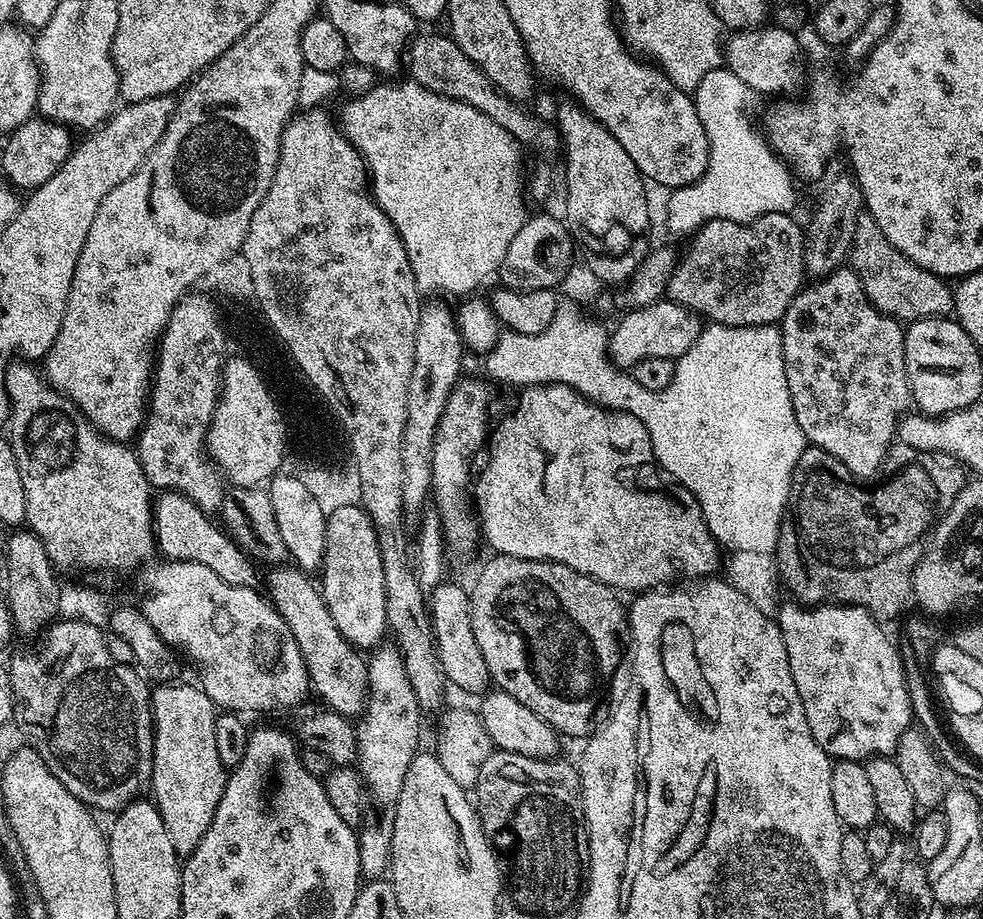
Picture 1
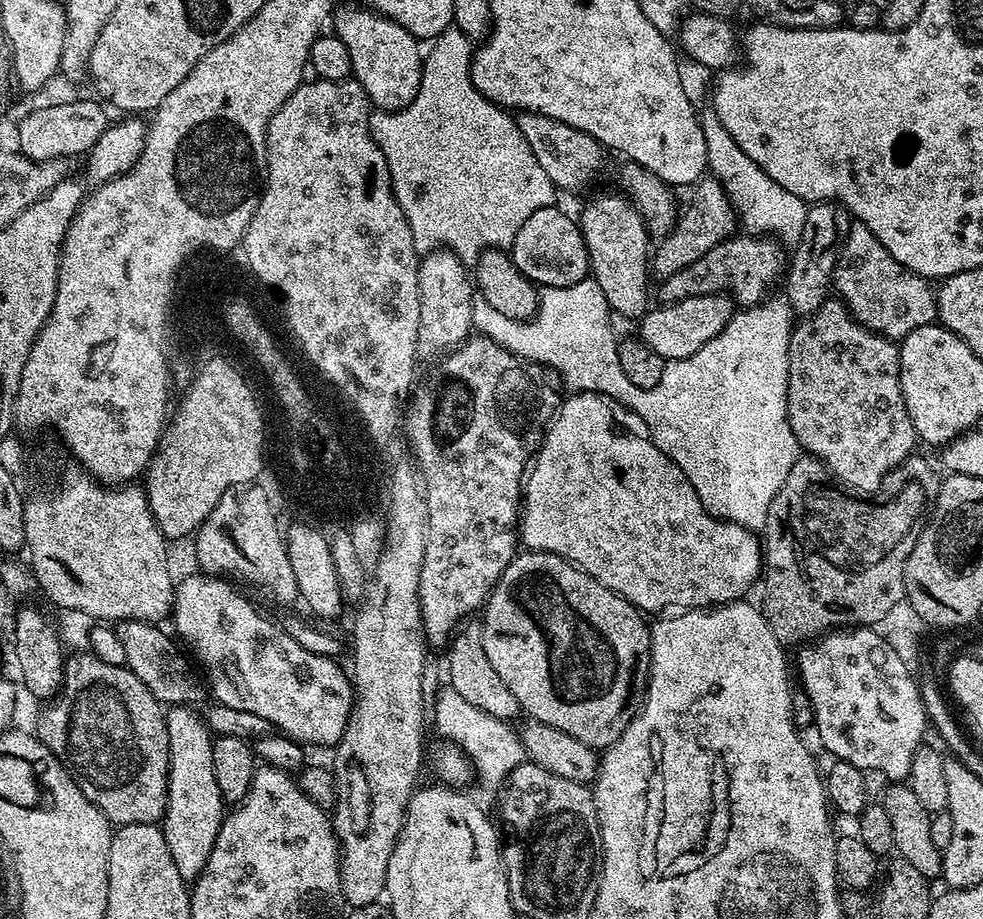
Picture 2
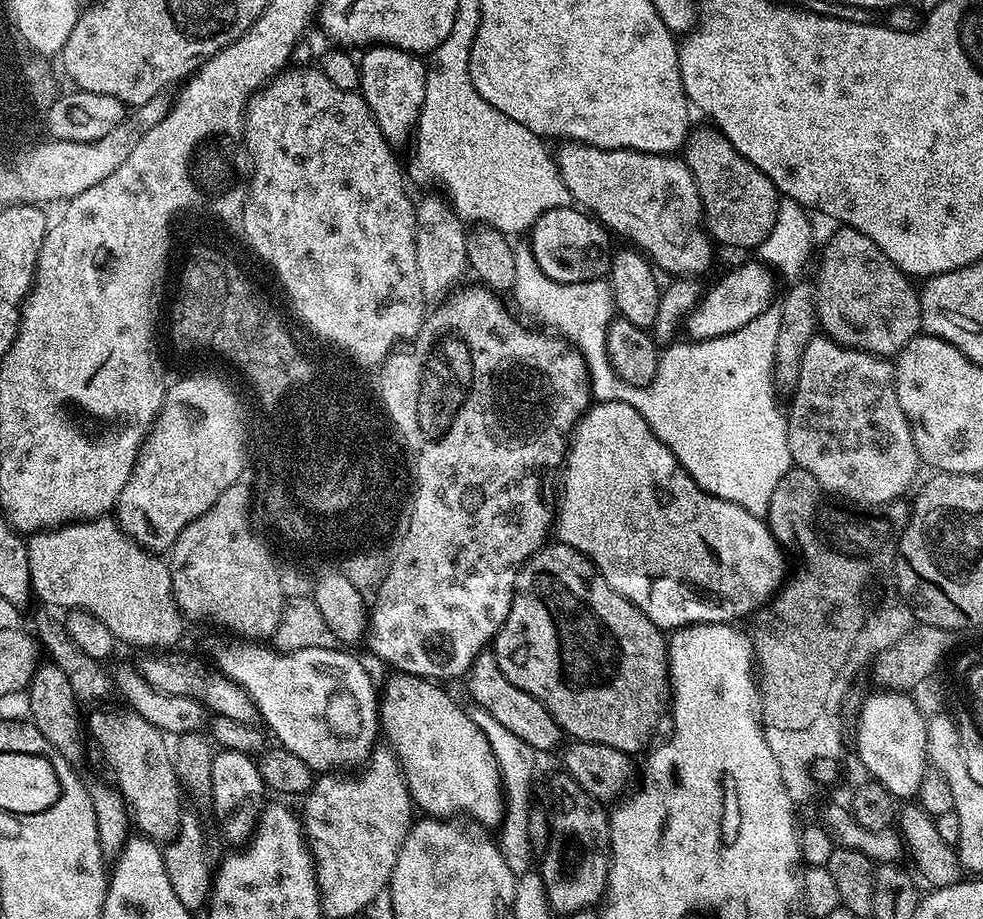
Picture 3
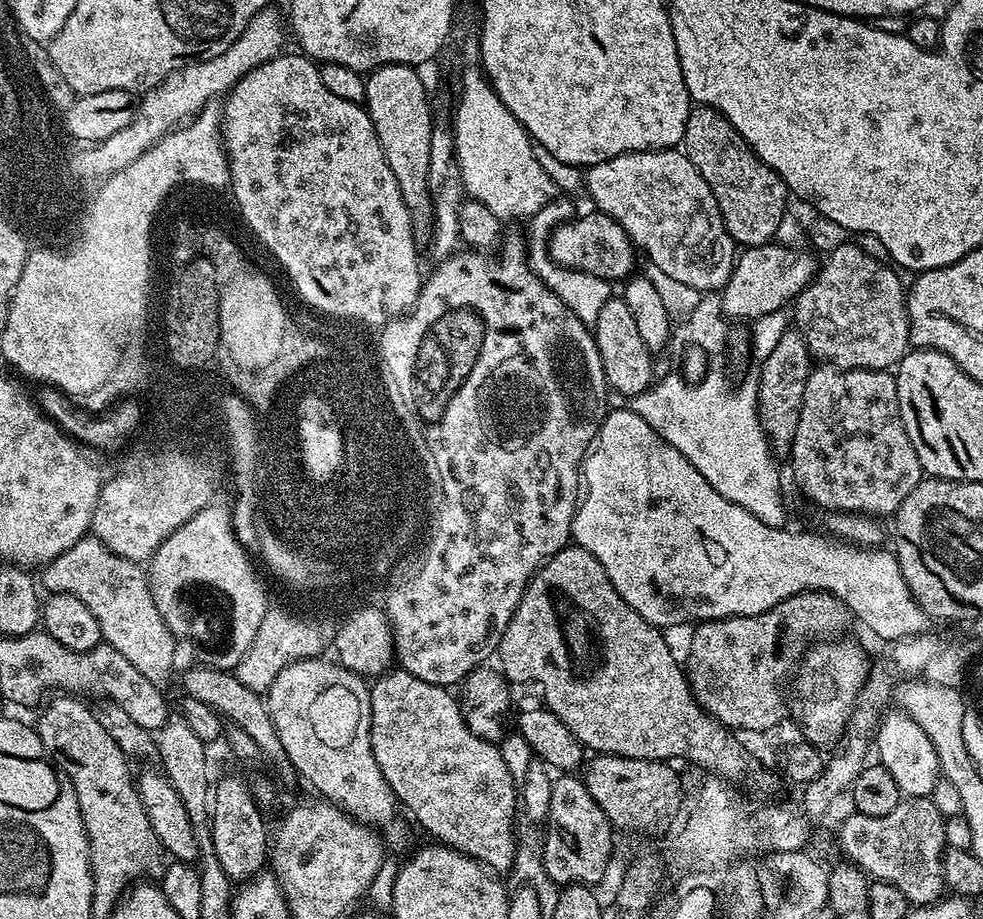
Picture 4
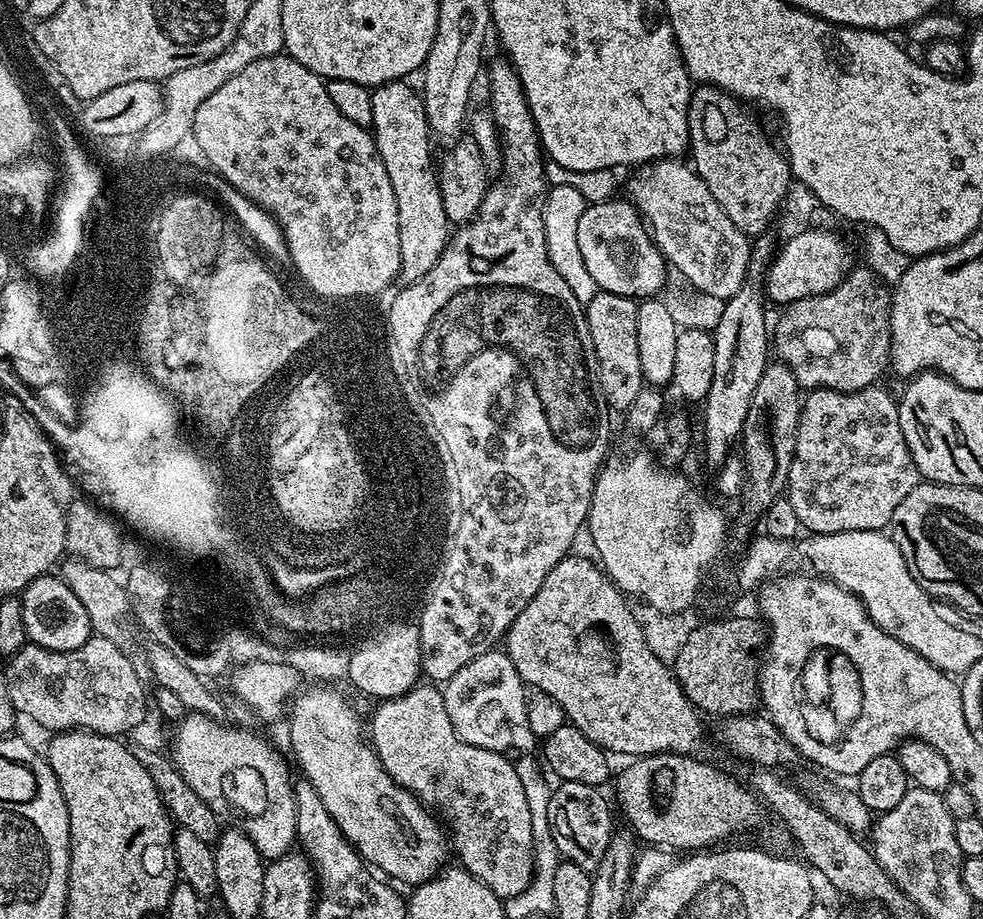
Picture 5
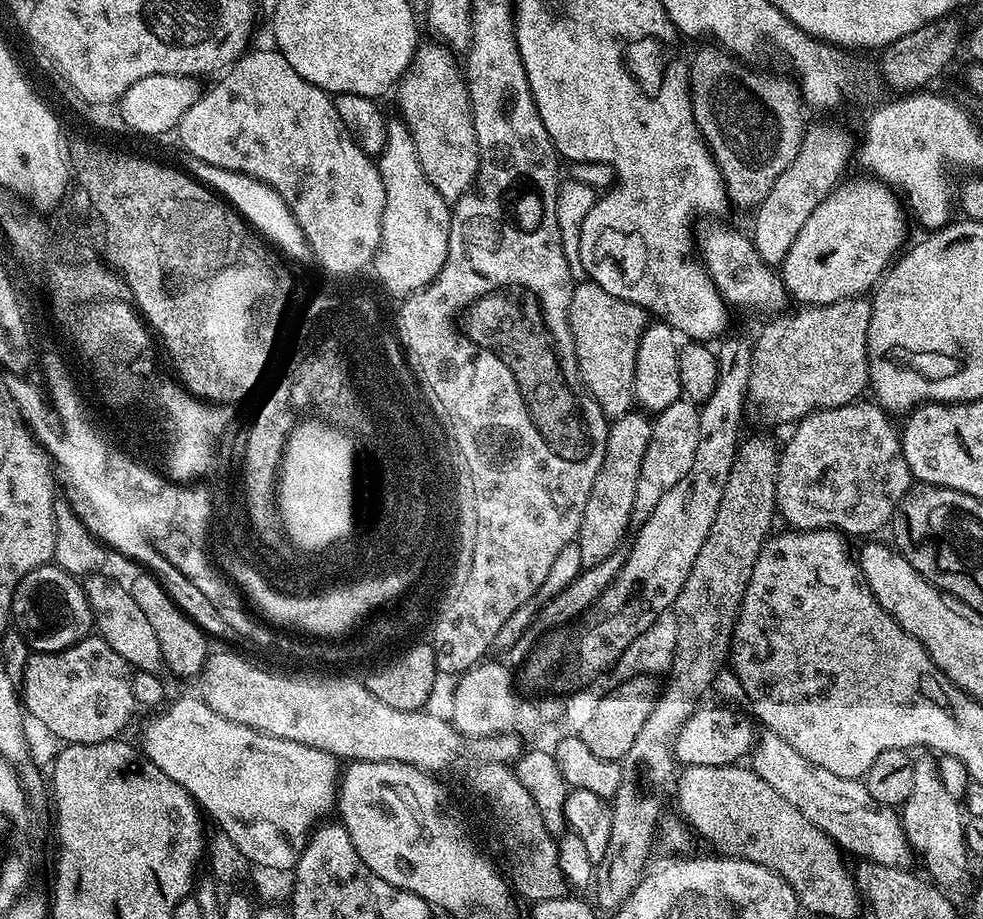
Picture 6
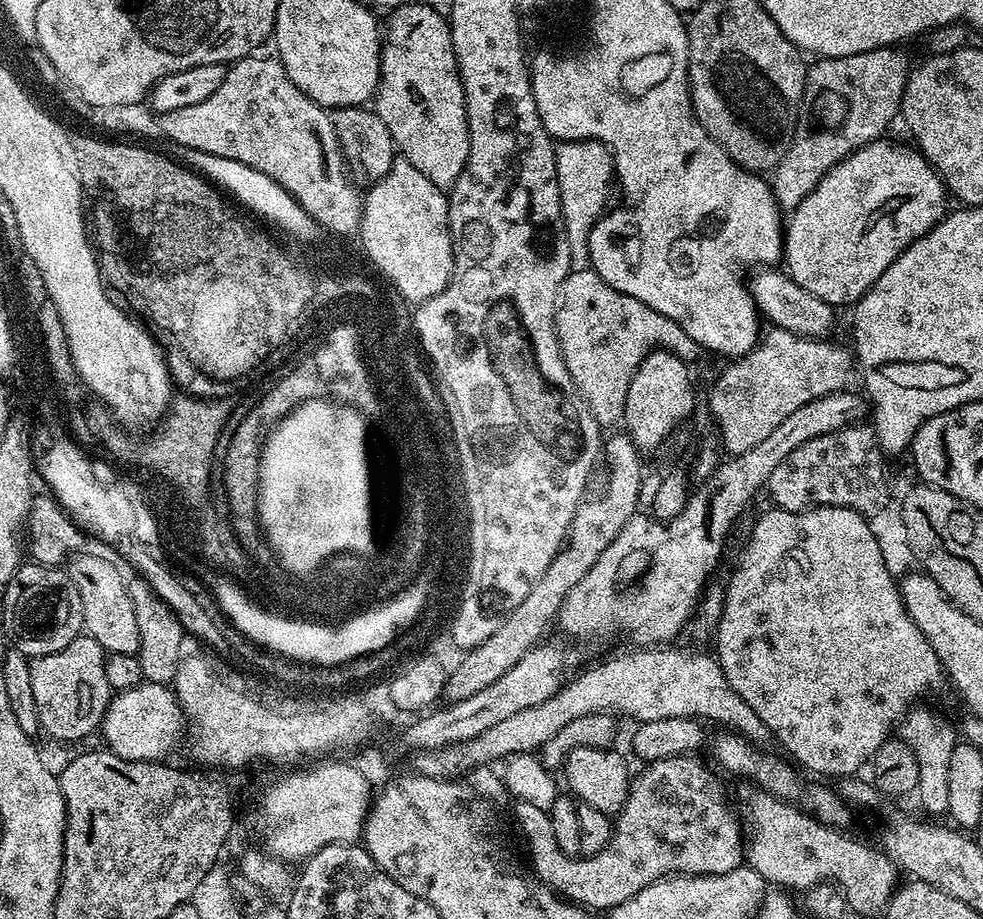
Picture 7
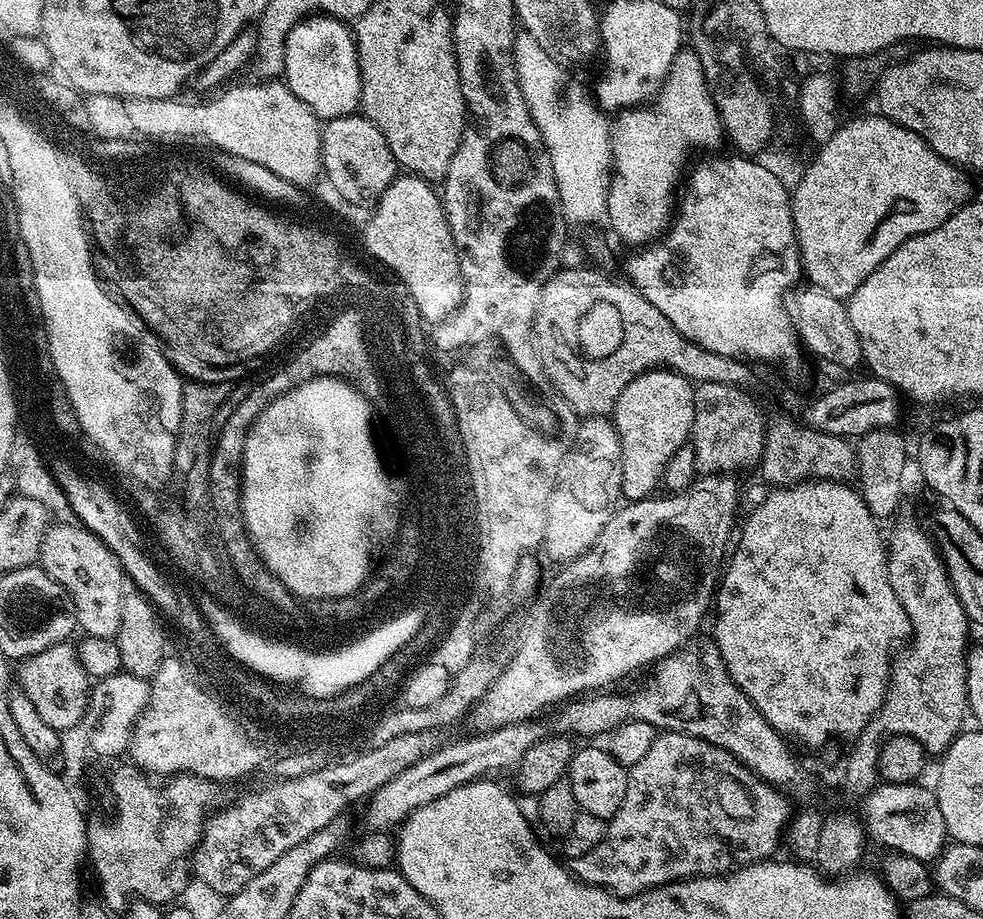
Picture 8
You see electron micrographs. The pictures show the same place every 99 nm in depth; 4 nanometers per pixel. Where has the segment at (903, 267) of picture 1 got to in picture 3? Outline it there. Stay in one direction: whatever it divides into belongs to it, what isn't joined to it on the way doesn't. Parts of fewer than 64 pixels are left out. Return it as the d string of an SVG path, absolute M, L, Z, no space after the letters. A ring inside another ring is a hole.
M847 226L837 227L837 232L828 240L824 248L824 257L820 260L820 273L814 279L816 297L816 318L823 335L836 340L844 348L856 348L859 352L868 352L872 356L895 357L921 331L920 294L915 284L904 275L901 268L866 234Z

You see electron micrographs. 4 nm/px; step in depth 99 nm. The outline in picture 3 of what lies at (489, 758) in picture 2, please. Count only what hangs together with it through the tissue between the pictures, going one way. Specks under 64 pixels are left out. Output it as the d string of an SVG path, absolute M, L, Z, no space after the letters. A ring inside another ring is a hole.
M477 709L473 713L475 724L486 734L487 741L494 751L495 760L499 764L501 774L501 785L505 794L505 811L498 829L499 838L496 838L496 845L505 859L506 866L510 872L520 877L526 871L533 869L535 856L530 844L529 823L532 814L530 805L530 792L532 780L536 778L534 758L536 752L528 746L522 738L515 737L506 726L495 721L488 711Z

